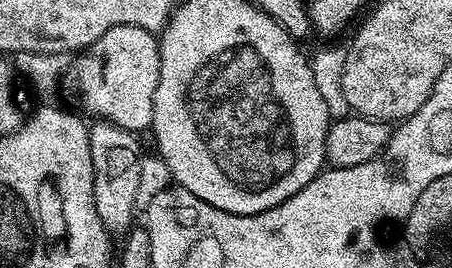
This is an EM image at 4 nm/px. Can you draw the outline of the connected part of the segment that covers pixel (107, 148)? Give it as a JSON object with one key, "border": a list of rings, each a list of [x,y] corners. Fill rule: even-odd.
{"border":[[[105,119],[95,120],[90,125],[92,191],[96,213],[111,235],[125,234],[135,224],[134,208],[138,205],[138,192],[142,189],[142,145],[138,137],[137,132],[121,129]]]}

